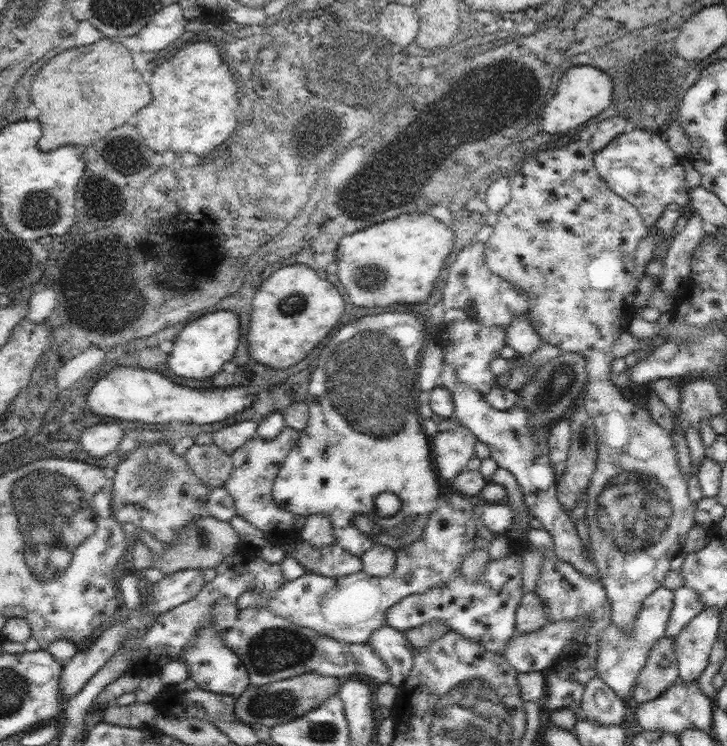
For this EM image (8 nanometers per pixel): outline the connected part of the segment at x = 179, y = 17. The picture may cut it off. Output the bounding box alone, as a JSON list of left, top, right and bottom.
[136,4,186,52]

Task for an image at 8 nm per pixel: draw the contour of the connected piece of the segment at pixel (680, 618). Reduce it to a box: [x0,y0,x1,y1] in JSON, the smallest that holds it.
[665,585,703,638]

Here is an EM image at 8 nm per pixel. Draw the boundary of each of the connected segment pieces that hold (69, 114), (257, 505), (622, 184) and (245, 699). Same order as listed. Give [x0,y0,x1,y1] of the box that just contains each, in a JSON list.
[[30,36,152,152],[224,425,300,538],[593,133,693,228],[235,673,340,728]]

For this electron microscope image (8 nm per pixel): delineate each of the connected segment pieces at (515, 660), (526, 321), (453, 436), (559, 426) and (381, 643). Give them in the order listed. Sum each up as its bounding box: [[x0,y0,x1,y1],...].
[[501,620,589,673],[506,314,543,355],[432,425,477,478],[548,417,570,479],[367,624,414,688]]

